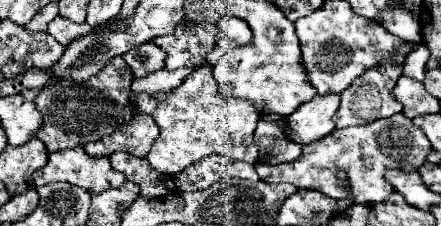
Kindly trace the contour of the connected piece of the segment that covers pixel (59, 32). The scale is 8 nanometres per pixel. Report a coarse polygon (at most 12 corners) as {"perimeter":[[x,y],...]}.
{"perimeter":[[64,16],[48,24],[48,32],[68,46],[76,38],[92,32]]}

